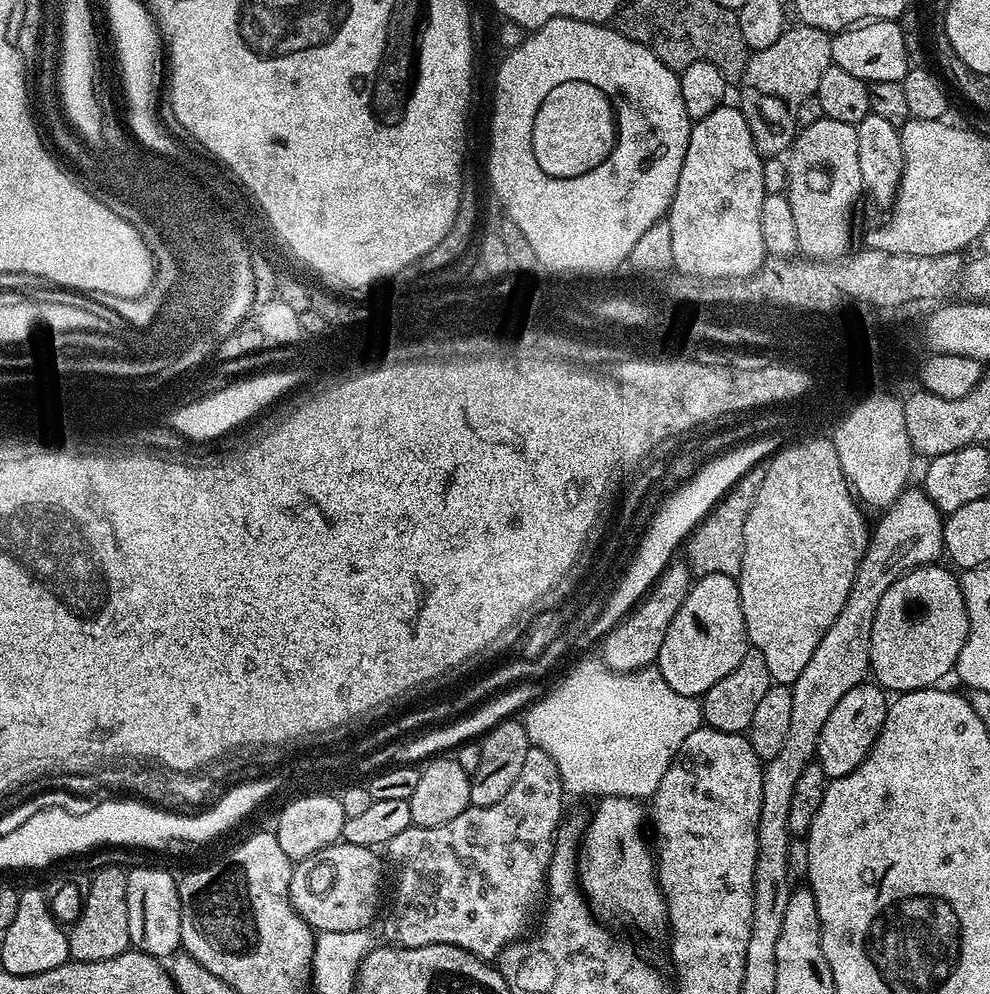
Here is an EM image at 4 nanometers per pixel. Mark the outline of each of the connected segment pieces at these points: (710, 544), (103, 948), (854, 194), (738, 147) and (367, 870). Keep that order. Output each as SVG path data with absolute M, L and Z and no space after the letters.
M763 463L755 464L749 472L742 474L742 478L738 478L738 482L724 495L724 499L716 507L710 509L702 518L700 525L688 535L686 563L697 577L706 574L739 577L746 518L756 497L758 486L762 486L762 478L766 478L766 467Z
M100 868L92 876L84 892L82 914L67 929L68 954L72 960L106 962L118 954L129 951L130 918L126 918L126 886L128 872L120 868Z
M822 119L797 131L786 156L786 195L794 210L799 255L809 260L839 260L849 255L852 244L852 211L865 195L858 160L856 125Z
M728 107L715 108L706 114L706 118L693 123L686 158L682 162L682 174L678 174L678 186L666 217L673 238L672 264L675 271L699 276L700 279L755 276L764 267L766 259L762 242L762 202L766 195L762 182L764 160L754 146L750 126L746 126L746 118L739 107Z
M337 842L295 861L288 903L317 933L371 929L372 919L380 908L380 883L385 868L376 855L377 849Z

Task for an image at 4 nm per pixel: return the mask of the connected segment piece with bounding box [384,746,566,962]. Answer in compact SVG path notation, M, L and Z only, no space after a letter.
M530 746L526 750L526 759L524 759L521 772L518 774L517 780L514 781L514 786L510 786L510 791L502 797L502 802L494 802L494 806L468 808L462 814L458 814L458 818L445 822L443 826L426 826L425 828L413 826L402 830L402 834L396 835L395 838L390 838L390 842L386 845L389 860L387 863L390 868L390 863L392 863L392 868L396 871L396 885L392 888L392 905L389 906L388 917L384 920L384 936L388 939L385 941L398 948L417 948L435 944L458 946L470 954L481 956L483 960L495 961L507 944L521 939L529 931L528 923L532 920L532 911L536 907L537 911L545 899L546 877L552 857L552 846L556 843L556 829L560 827L562 817L565 815L565 813L563 814L564 799L566 799L564 783L558 774L558 766L554 766L554 758L550 758L550 754L546 754L546 750Z

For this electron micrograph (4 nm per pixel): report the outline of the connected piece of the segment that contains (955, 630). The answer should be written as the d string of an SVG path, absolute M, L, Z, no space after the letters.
M937 562L910 569L890 585L878 602L874 626L870 630L870 672L875 683L889 693L913 692L939 685L943 681L940 679L955 669L958 654L962 654L962 646L968 637L968 615L957 573L942 565Z

